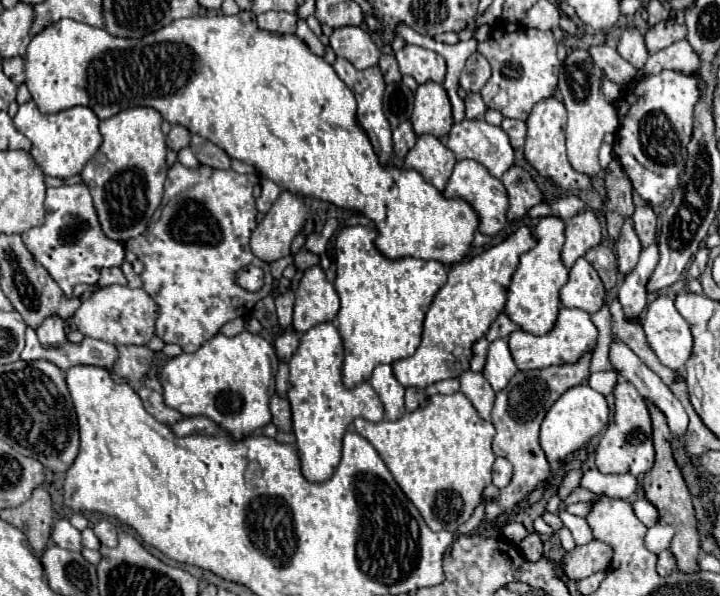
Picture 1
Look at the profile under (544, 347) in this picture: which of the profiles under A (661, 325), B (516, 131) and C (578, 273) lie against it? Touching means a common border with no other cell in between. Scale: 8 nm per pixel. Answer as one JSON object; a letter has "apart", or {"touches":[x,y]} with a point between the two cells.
{"A":"apart","B":"apart","C":{"touches":[576,308]}}

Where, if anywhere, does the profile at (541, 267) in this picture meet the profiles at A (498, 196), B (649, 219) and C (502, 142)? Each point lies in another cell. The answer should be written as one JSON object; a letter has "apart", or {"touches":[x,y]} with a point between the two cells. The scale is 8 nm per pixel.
{"A":"apart","B":"apart","C":"apart"}

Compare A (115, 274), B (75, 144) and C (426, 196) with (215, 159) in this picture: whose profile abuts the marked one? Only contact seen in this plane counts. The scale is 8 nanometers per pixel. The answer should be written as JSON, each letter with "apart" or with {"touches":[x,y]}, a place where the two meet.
{"A":"apart","B":"apart","C":{"touches":[214,144]}}

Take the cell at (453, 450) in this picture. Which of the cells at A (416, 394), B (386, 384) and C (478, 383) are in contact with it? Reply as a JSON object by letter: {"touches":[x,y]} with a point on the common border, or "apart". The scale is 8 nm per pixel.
{"A":{"touches":[419,406]},"B":{"touches":[396,420]},"C":{"touches":[474,407]}}

